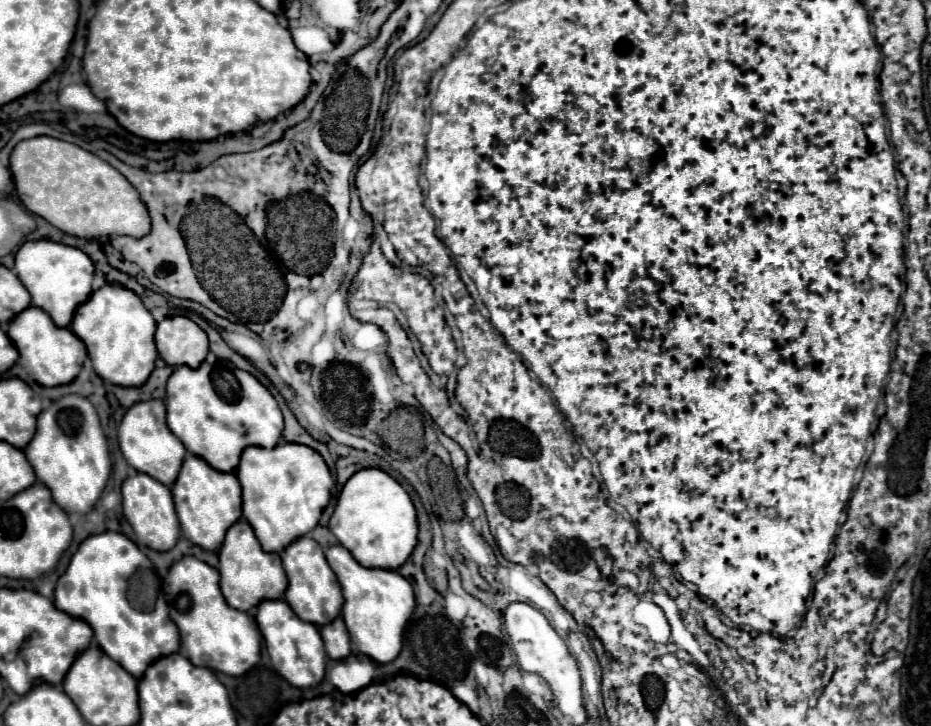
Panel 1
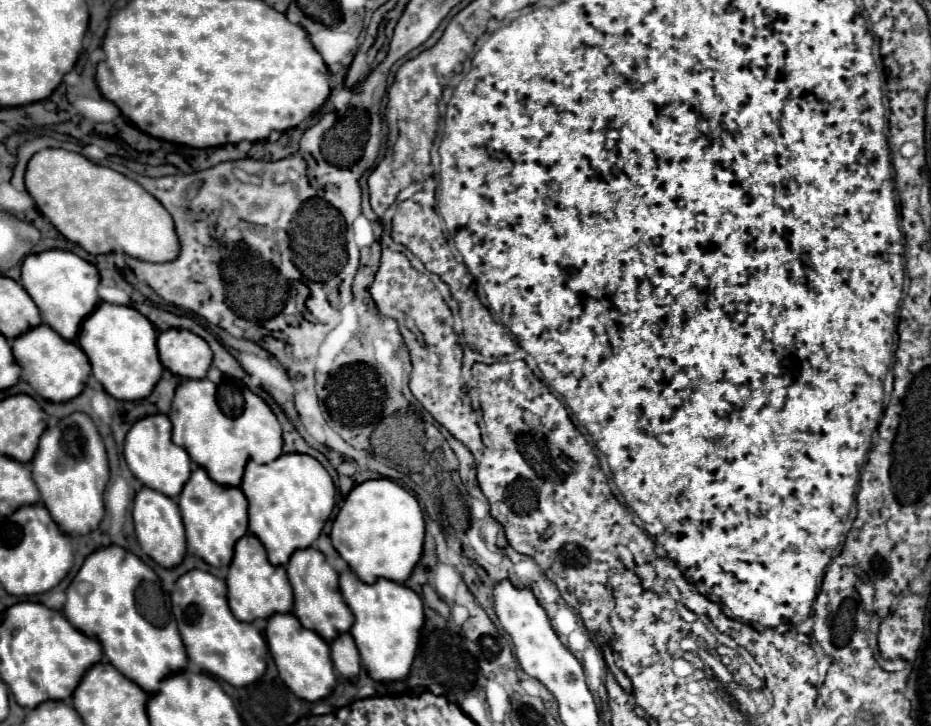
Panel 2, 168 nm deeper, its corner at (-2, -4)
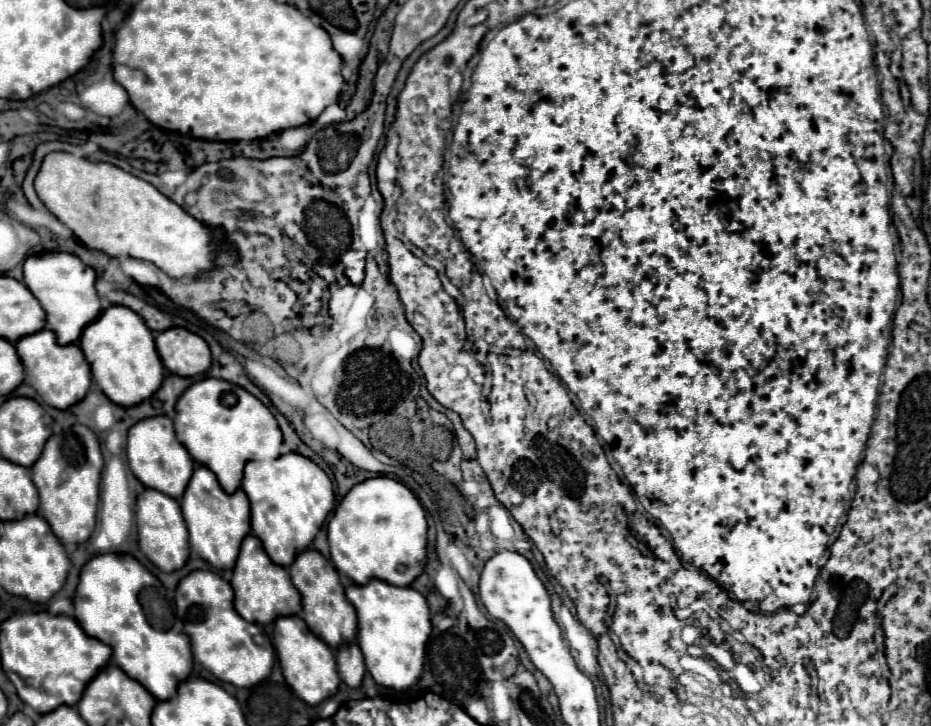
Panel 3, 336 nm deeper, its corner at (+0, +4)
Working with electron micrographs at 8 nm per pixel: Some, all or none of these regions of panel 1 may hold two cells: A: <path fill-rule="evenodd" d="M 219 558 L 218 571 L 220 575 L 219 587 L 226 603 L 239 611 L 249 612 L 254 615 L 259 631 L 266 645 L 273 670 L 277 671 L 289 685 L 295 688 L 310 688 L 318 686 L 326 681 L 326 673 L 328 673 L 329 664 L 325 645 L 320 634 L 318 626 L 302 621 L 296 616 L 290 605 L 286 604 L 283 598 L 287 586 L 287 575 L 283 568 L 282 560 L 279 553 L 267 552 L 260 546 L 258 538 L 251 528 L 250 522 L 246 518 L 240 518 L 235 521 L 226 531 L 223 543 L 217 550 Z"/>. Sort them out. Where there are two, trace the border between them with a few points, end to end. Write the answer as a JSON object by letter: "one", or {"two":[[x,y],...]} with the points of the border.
{"A":{"two":[[282,598],[265,599],[253,612]]}}

